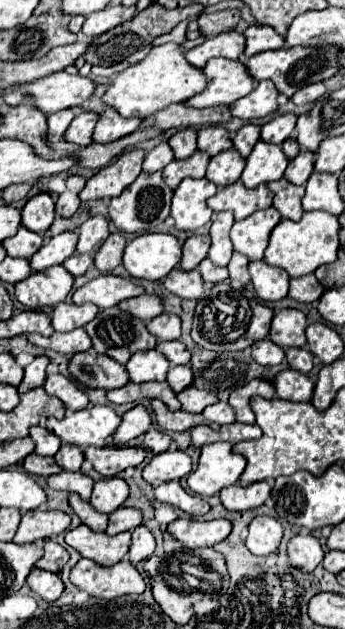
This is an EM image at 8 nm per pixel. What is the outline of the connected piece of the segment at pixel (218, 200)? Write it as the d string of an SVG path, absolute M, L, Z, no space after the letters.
M236 181L228 187L222 187L214 197L208 199L208 205L214 211L234 211L236 221L246 219L258 209L266 209L272 205L274 195L266 185L258 185L256 189L246 189L242 181Z

